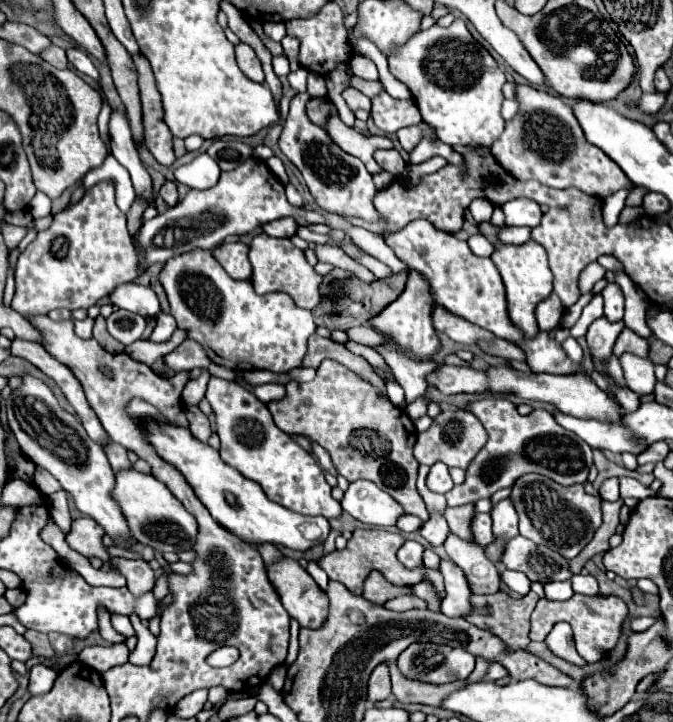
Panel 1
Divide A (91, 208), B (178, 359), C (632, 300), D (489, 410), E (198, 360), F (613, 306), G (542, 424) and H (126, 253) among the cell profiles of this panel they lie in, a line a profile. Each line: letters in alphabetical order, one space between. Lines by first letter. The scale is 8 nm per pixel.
A H
B E
C
D G
F

